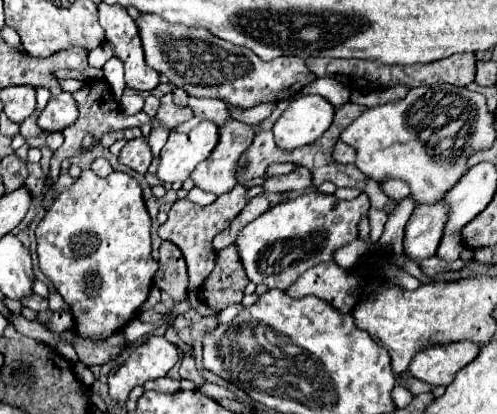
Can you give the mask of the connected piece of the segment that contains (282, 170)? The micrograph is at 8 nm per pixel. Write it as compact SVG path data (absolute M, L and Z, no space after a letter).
M276 163L267 168L266 175L268 176L281 176L288 174L297 168L296 165L290 163Z

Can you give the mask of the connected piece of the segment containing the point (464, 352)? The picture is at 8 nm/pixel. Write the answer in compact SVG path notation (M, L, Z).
M476 342L432 346L432 348L420 350L414 356L408 368L408 374L432 386L448 386L454 380L456 372L464 368L468 362L472 362L478 356L478 352L480 352L480 346Z

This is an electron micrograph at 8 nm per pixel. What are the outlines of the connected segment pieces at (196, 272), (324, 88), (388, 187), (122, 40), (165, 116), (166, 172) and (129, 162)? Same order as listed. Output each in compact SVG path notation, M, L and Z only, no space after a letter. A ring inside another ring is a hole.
M238 184L232 192L218 196L218 200L210 206L196 206L190 200L178 200L170 208L168 220L158 228L158 236L162 240L168 240L180 248L180 252L186 260L186 266L188 266L188 278L190 278L188 288L190 290L198 288L215 267L216 250L212 245L213 238L216 234L220 234L224 228L228 228L228 224L240 214L240 210L246 204L244 194L246 194L246 188L242 184Z
M316 78L312 84L308 84L300 90L300 96L302 94L320 94L332 106L340 106L350 100L348 88L344 88L338 80L332 80L332 78Z
M388 180L382 184L382 190L386 192L386 196L390 196L394 200L402 200L404 196L410 194L410 186L406 186L406 182L402 182L402 180Z
M102 2L98 6L100 26L106 32L106 42L112 46L114 58L124 62L126 86L138 92L150 92L160 84L160 74L146 66L142 44L138 36L136 22L128 16L122 6L108 6Z
M166 94L160 98L160 108L156 112L156 120L168 128L168 130L174 130L178 124L186 122L192 118L192 110L186 106L186 108L178 108L174 102L172 102L172 94Z
M200 122L190 132L170 132L166 146L160 152L156 176L162 184L184 182L200 160L206 160L216 146L218 126L214 122Z
M141 136L139 138L128 140L126 146L122 148L118 162L136 170L138 174L146 174L151 162L153 161L152 153L146 139Z

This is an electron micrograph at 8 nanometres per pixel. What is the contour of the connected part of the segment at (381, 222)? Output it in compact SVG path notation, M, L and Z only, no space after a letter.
M371 207L368 216L370 224L370 241L373 243L378 242L383 233L388 214L383 210Z

